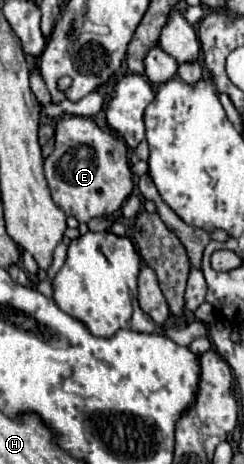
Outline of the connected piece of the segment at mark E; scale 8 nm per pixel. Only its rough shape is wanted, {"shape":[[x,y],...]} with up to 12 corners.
{"shape":[[62,116],[44,172],[78,222],[134,188],[124,140]]}

